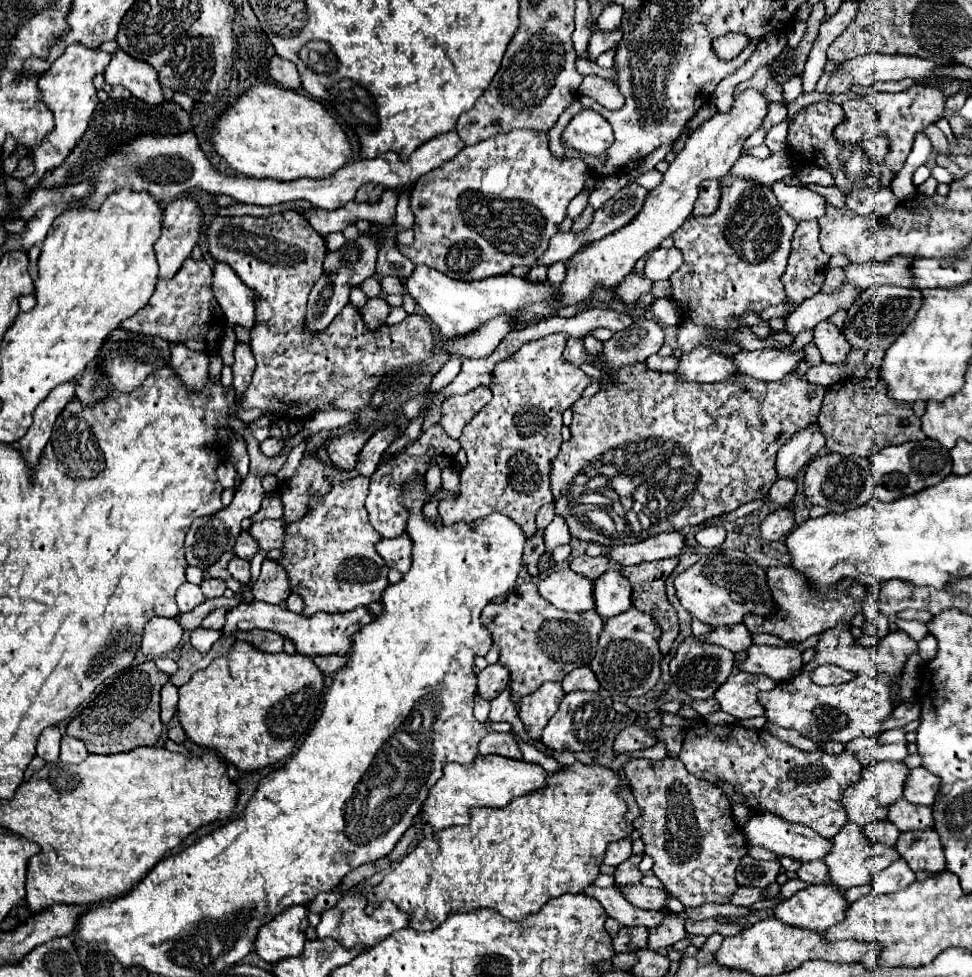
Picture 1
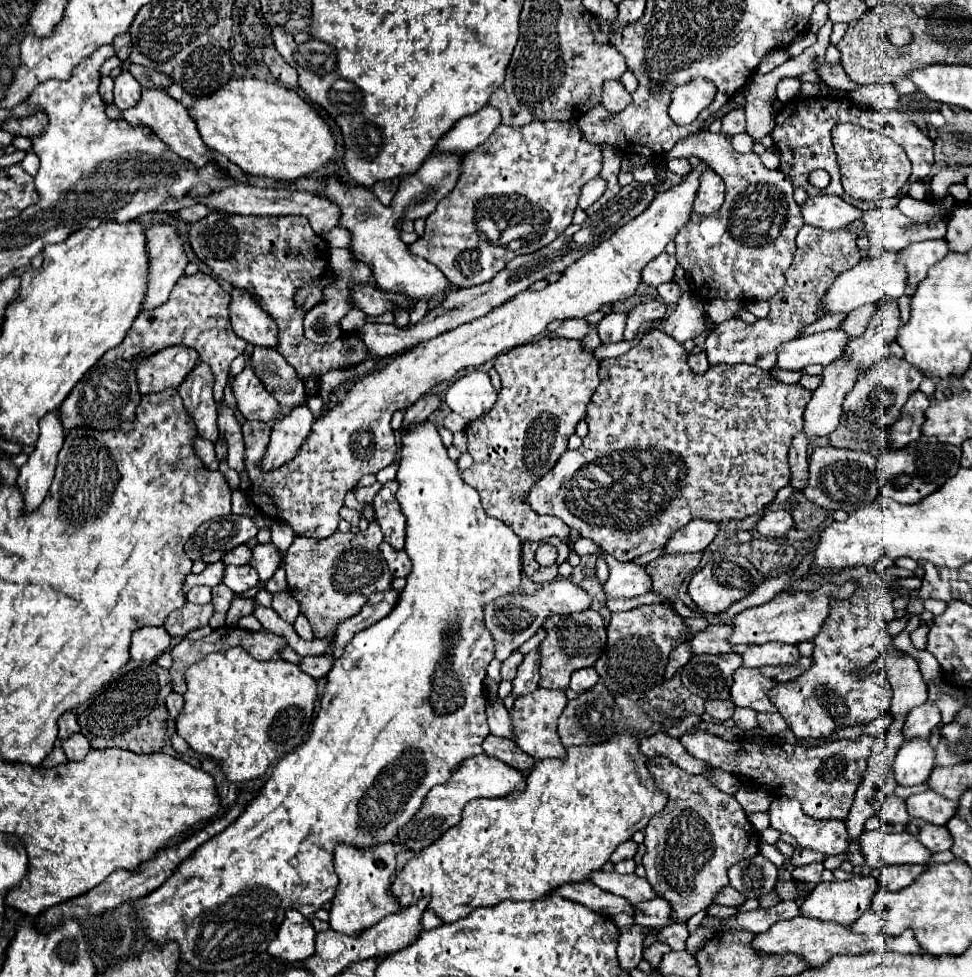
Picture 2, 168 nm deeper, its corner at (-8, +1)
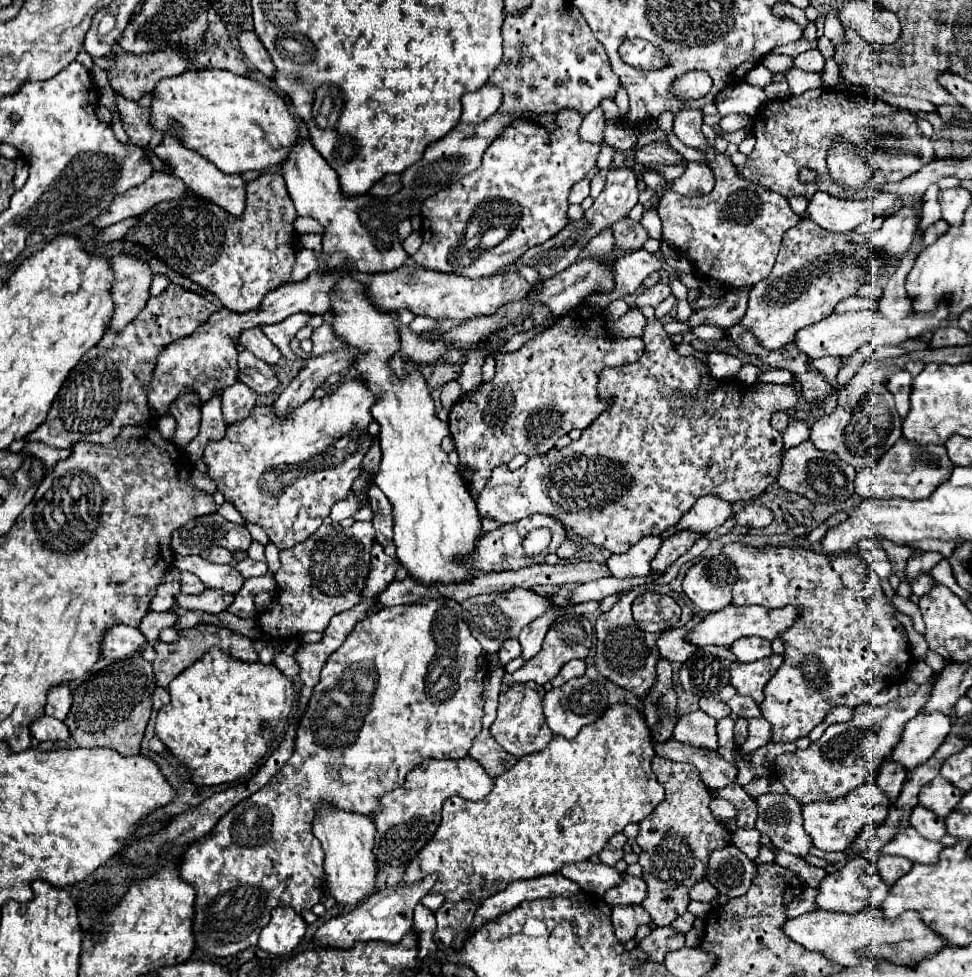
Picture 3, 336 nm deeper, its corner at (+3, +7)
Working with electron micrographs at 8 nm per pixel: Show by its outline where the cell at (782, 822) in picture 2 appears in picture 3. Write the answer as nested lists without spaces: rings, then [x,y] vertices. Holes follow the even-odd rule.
[[[870,779],[864,785],[856,787],[848,797],[840,801],[816,801],[800,805],[802,819],[804,819],[804,831],[812,837],[814,847],[822,851],[844,851],[866,825],[880,825],[886,819],[890,801],[884,797],[884,791],[878,789],[878,785]]]

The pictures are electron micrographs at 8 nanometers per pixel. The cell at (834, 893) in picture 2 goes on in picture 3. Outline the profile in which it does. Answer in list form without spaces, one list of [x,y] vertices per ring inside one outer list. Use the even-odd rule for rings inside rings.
[[[864,857],[850,859],[844,867],[840,867],[836,873],[826,875],[818,887],[816,895],[816,907],[824,911],[838,911],[838,913],[858,913],[864,907],[880,907],[884,897],[888,895],[888,885],[878,875],[876,865],[868,863]]]

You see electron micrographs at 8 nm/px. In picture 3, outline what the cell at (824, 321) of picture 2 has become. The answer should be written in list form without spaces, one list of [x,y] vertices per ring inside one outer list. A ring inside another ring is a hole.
[[[858,296],[848,297],[841,301],[835,308],[834,312],[841,314],[848,311],[872,310],[877,311],[878,305],[875,300],[862,298]]]

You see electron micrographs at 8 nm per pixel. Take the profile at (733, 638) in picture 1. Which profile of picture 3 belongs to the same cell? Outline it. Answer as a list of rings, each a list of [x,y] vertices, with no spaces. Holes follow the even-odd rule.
[[[695,613],[692,620],[686,623],[684,627],[664,631],[664,633],[660,635],[660,639],[656,641],[658,651],[660,651],[660,657],[664,657],[664,659],[668,659],[668,661],[672,661],[672,663],[684,663],[684,661],[698,649],[698,647],[692,645],[686,637],[688,637],[688,633],[692,631],[692,627],[698,625],[700,621],[701,618]]]

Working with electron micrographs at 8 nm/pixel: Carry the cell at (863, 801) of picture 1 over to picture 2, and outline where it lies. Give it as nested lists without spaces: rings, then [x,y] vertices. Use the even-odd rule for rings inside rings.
[[[911,739],[903,741],[893,765],[893,775],[899,785],[911,787],[927,781],[933,767],[935,747],[927,739]]]

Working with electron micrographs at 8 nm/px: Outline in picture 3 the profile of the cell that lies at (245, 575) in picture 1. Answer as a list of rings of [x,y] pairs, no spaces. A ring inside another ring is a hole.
[[[176,555],[174,557],[174,567],[178,571],[190,571],[206,587],[212,589],[224,589],[226,593],[236,593],[240,585],[244,583],[244,577],[236,571],[234,565],[220,565],[220,563],[210,563],[204,561],[200,555]]]

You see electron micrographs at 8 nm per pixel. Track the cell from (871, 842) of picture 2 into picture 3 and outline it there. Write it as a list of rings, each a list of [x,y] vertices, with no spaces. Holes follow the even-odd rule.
[[[906,827],[898,837],[894,837],[888,845],[882,847],[882,853],[900,855],[900,857],[910,859],[912,863],[932,863],[936,861],[942,847],[944,847],[942,843],[924,841],[924,837],[916,833],[916,829]]]

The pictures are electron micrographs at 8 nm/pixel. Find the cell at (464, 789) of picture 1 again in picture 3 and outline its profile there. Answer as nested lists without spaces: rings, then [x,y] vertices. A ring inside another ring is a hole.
[[[472,757],[462,759],[426,759],[422,761],[408,777],[404,789],[396,789],[392,793],[386,793],[382,797],[384,809],[374,813],[374,825],[376,825],[376,847],[374,853],[378,857],[378,863],[390,863],[390,865],[406,865],[414,855],[430,841],[436,827],[440,825],[440,813],[442,803],[448,797],[462,797],[462,799],[482,799],[486,793],[490,793],[494,785],[494,779],[488,777],[488,773],[482,769],[480,763],[476,763]]]

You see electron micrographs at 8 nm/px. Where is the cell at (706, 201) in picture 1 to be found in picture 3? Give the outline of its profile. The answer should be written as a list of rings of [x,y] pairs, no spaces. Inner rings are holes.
[[[686,163],[686,171],[672,181],[672,189],[684,197],[702,197],[712,191],[714,177],[704,163]]]

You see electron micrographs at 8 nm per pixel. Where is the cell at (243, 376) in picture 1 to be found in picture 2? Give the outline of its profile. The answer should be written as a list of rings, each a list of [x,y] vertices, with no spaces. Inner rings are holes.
[[[249,363],[243,369],[243,373],[239,373],[233,379],[231,389],[233,389],[235,401],[237,401],[237,409],[241,411],[241,415],[245,419],[269,423],[279,415],[279,403],[273,399],[271,393],[267,393],[267,389],[255,377]]]

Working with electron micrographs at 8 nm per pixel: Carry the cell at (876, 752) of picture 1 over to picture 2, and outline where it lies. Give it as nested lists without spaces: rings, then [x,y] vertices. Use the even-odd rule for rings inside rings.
[[[923,703],[909,711],[907,721],[903,725],[903,735],[905,739],[915,739],[915,737],[925,737],[929,739],[931,729],[941,723],[941,711],[937,705]]]

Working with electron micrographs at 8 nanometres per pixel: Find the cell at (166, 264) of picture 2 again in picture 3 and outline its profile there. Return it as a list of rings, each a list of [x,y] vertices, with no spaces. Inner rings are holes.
[[[128,251],[114,257],[112,269],[116,269],[116,289],[112,289],[116,313],[110,329],[120,331],[144,309],[150,299],[150,283],[154,273],[146,257],[132,255]]]

